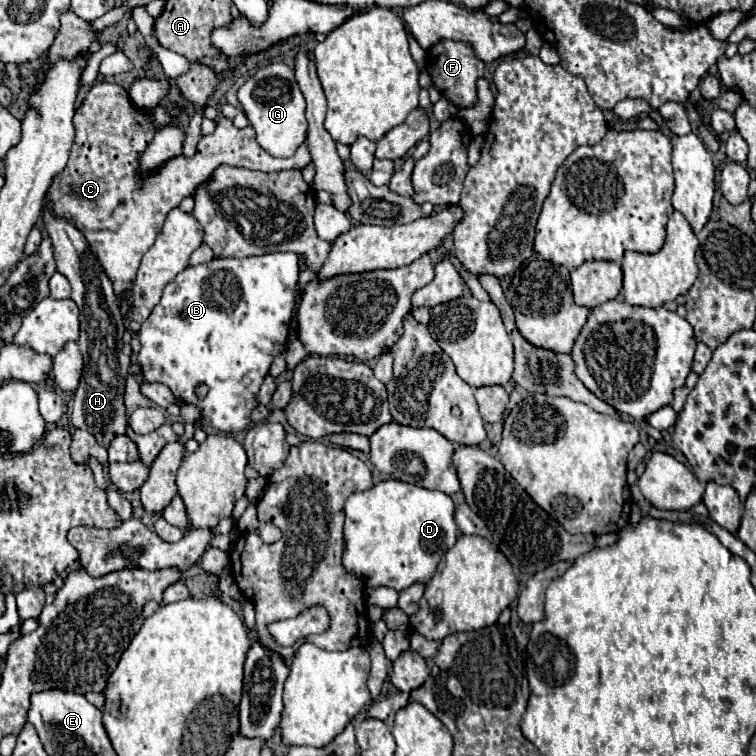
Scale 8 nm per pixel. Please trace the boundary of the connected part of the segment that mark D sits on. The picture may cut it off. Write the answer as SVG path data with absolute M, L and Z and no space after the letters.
M393 478L371 490L353 492L345 502L343 568L359 576L367 588L387 586L401 592L415 582L427 584L439 560L457 540L453 510L453 500L445 492Z

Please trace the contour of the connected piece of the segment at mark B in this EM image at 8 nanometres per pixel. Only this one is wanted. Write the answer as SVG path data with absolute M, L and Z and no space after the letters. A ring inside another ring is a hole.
M273 252L273 254L263 254L263 256L247 256L247 258L213 258L207 264L199 264L199 266L189 266L183 272L179 272L163 290L163 296L159 300L159 304L151 310L151 316L141 324L139 330L139 340L141 340L141 350L137 354L137 360L143 368L143 382L159 382L171 388L171 392L187 404L193 404L201 410L201 418L199 422L205 426L213 426L219 432L227 432L227 434L235 434L241 430L247 430L251 426L251 410L259 404L257 402L257 392L265 380L265 376L269 374L269 366L271 360L281 354L285 350L285 342L289 336L289 324L293 318L293 310L295 310L295 296L297 296L297 280L299 280L299 256L293 252ZM197 384L207 384L209 386L209 394L199 400L195 396L195 386Z

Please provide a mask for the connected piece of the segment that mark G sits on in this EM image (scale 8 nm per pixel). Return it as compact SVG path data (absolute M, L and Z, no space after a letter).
M273 62L257 70L239 90L239 102L245 108L249 124L257 132L259 146L271 156L289 158L307 138L307 118L305 118L305 98L297 86L295 72L283 64Z

